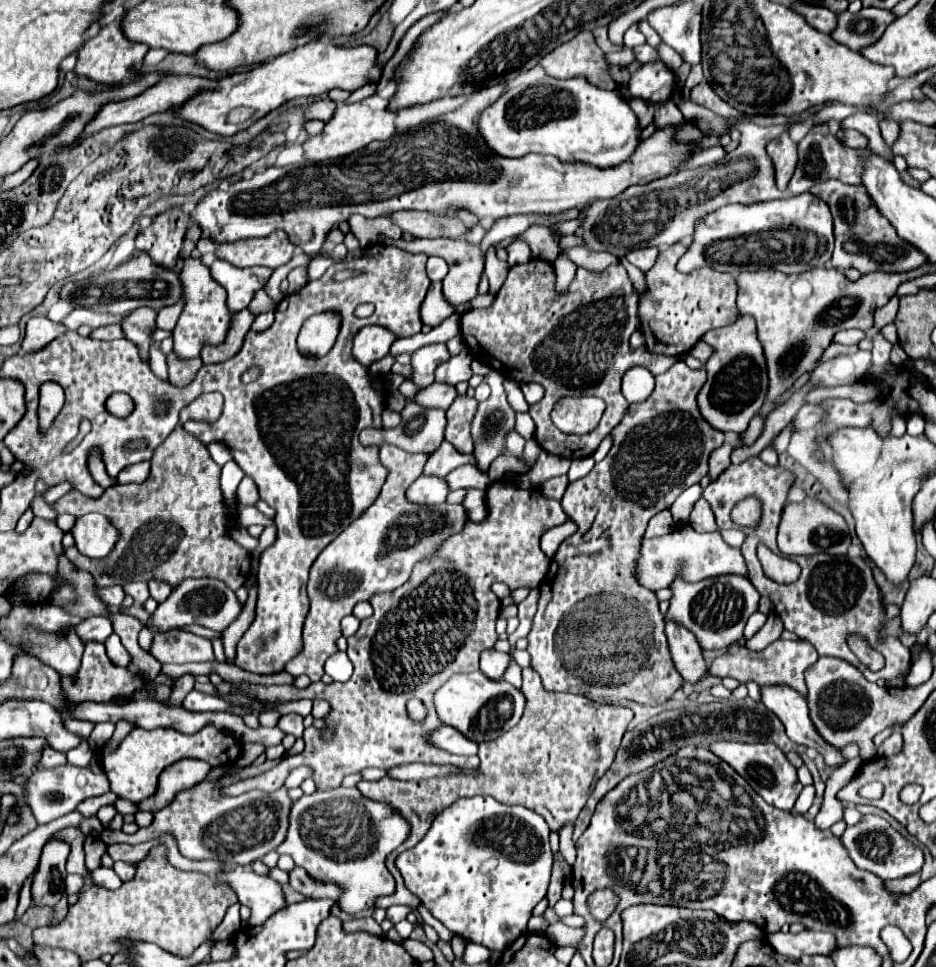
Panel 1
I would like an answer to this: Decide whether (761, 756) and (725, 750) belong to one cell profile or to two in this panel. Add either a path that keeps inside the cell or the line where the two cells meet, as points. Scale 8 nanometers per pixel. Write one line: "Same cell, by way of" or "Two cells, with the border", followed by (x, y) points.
Same cell, by way of (743, 748)

